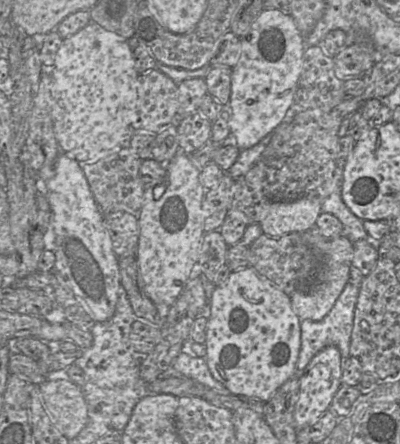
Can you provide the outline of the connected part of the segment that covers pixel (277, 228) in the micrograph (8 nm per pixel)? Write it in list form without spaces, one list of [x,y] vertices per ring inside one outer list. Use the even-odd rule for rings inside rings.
[[[301,197],[293,201],[274,201],[260,226],[262,232],[271,237],[290,233],[303,233],[316,229],[316,221],[322,213],[323,200],[317,197]]]

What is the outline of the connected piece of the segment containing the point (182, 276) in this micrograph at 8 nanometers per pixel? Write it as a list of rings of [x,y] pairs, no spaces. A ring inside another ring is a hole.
[[[180,148],[165,165],[167,174],[163,183],[145,189],[143,205],[138,218],[139,239],[136,258],[146,295],[154,304],[172,306],[189,280],[194,265],[199,261],[199,253],[204,232],[203,199],[206,189],[199,181],[200,169],[191,161],[191,156]]]

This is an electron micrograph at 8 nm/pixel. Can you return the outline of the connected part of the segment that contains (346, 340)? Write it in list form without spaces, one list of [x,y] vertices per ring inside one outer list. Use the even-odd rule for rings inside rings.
[[[347,283],[333,308],[321,321],[301,320],[301,347],[297,371],[301,373],[311,359],[327,346],[336,346],[341,359],[350,356],[351,334],[359,288]]]

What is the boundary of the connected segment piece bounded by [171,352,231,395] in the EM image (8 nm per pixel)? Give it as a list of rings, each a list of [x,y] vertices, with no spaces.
[[[181,352],[174,359],[171,367],[181,375],[197,381],[206,388],[214,390],[221,395],[231,394],[223,384],[212,376],[203,357],[192,357]]]

